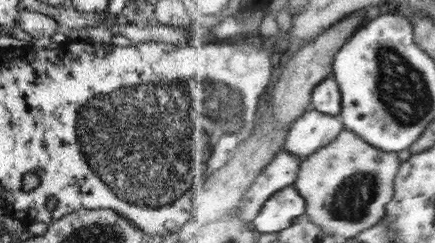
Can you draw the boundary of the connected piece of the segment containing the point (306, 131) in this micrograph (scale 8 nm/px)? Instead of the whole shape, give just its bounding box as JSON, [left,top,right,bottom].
[284,108,345,160]

